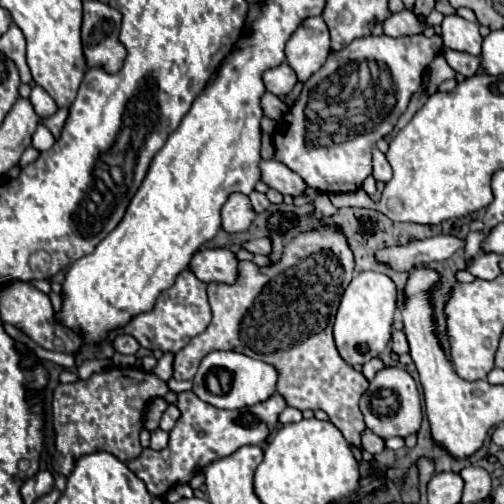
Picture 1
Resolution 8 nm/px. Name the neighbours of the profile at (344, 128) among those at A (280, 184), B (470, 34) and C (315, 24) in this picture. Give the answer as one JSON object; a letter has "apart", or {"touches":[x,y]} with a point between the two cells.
{"A":{"touches":[290,169]},"B":{"touches":[442,41]},"C":{"touches":[319,67]}}

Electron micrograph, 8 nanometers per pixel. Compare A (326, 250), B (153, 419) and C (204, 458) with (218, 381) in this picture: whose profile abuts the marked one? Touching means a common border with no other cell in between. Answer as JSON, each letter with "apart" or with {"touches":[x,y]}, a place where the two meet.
{"A":{"touches":[244,355]},"B":"apart","C":{"touches":[229,409]}}

